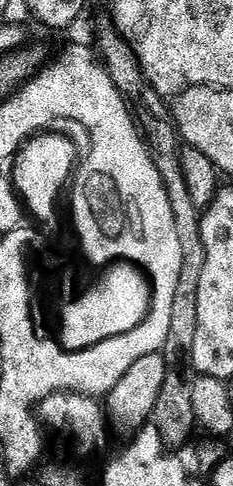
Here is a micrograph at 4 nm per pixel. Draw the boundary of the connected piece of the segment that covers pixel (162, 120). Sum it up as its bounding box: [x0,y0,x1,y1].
[95,23,205,450]

